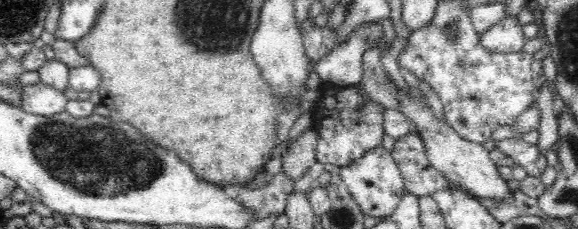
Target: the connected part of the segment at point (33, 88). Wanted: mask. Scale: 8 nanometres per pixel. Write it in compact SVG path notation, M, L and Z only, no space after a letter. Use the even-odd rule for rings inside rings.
M40 81L26 86L21 95L21 107L26 112L44 117L62 113L68 101L64 92L55 90Z

